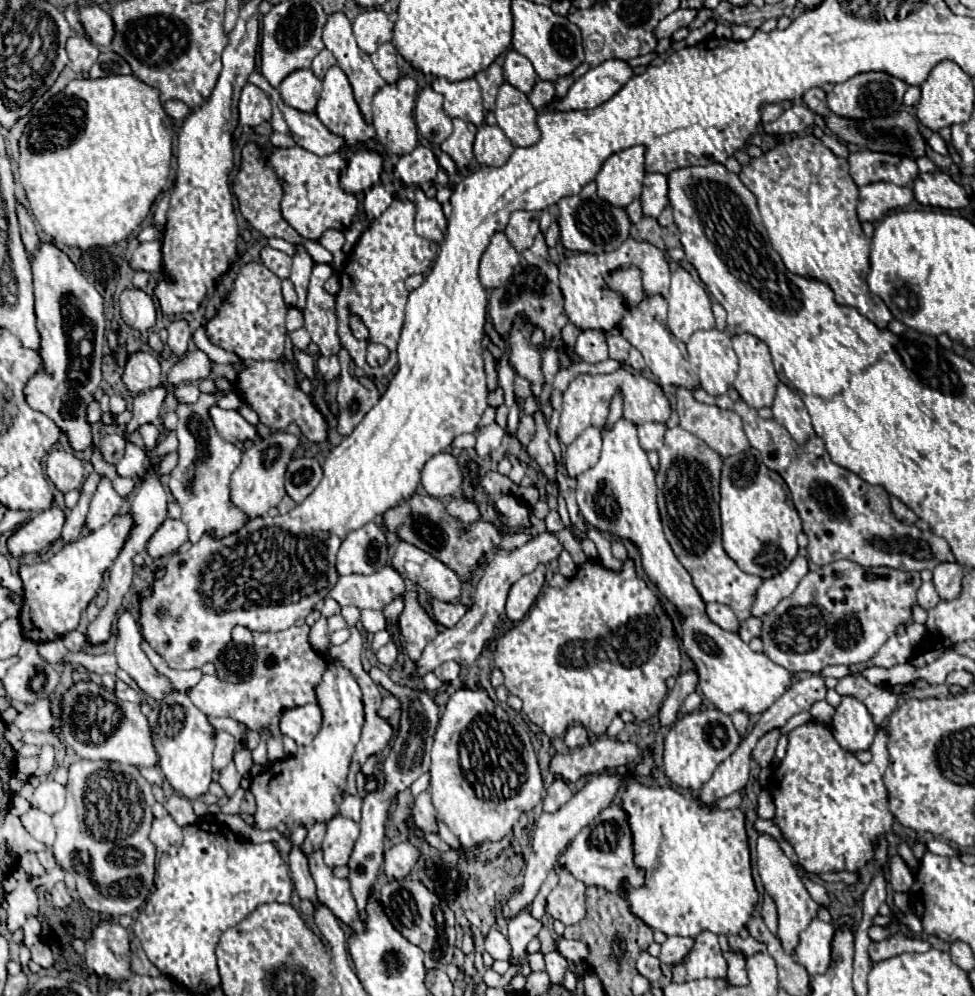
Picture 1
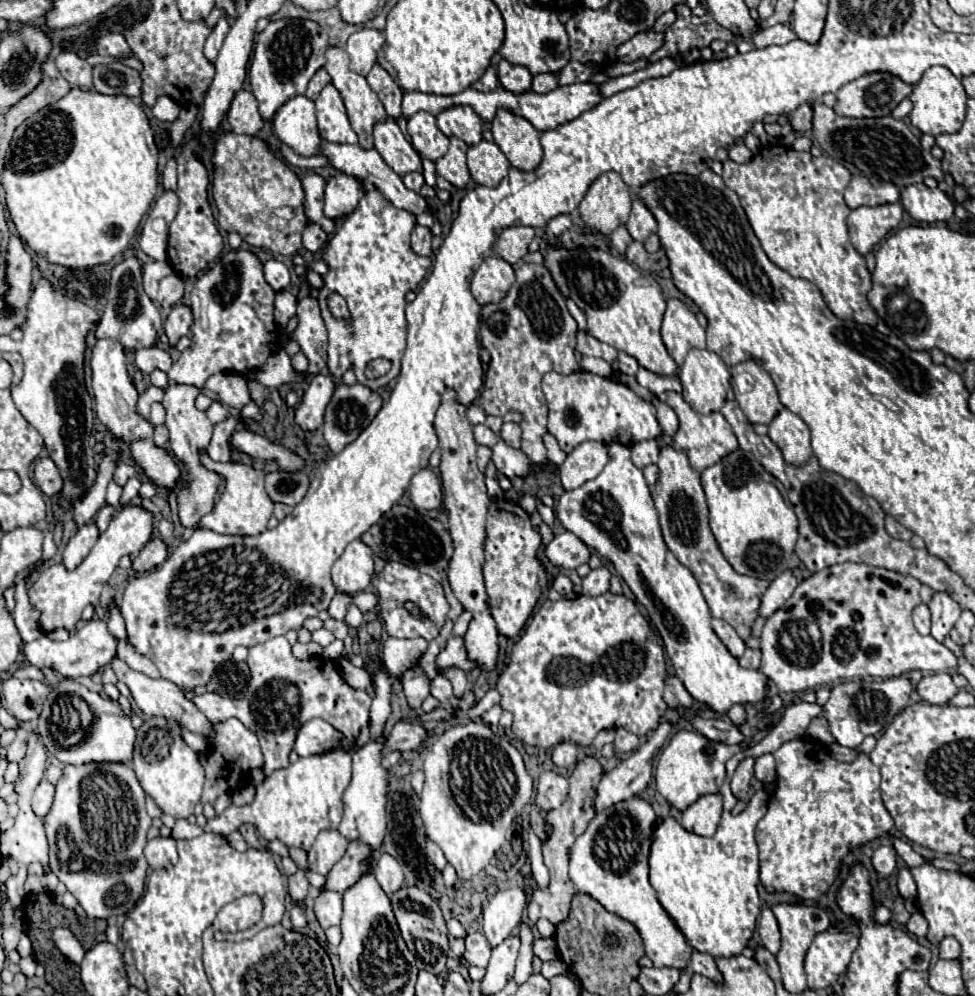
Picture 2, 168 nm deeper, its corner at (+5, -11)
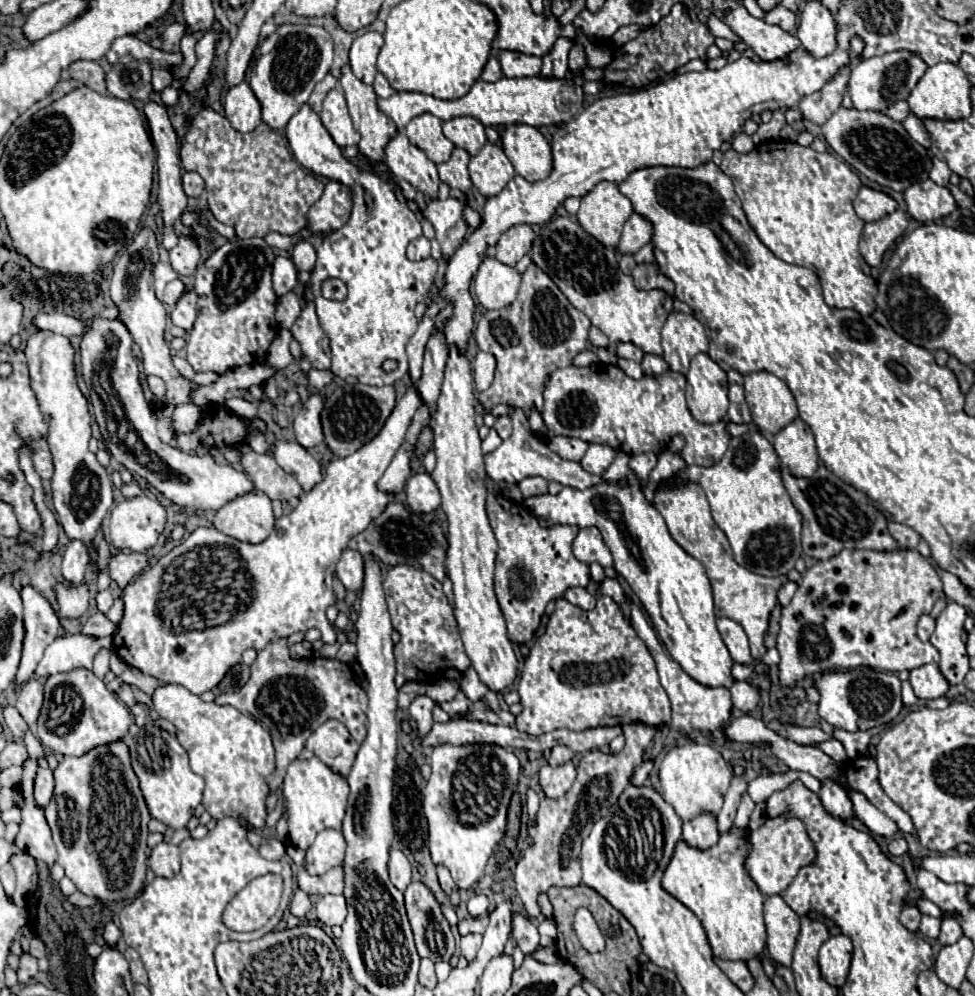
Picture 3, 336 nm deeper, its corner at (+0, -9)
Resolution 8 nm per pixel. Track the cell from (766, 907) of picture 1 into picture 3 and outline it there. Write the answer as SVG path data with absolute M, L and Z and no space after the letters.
M768 896L764 902L764 920L766 920L770 956L778 964L790 966L792 950L800 930L798 914L780 896Z

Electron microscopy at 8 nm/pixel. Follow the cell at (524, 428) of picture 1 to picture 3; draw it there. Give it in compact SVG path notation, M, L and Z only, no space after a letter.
M500 416L500 418L496 420L496 424L494 424L494 430L498 432L498 436L500 436L502 440L510 438L510 434L512 434L512 422L510 422L510 418L508 418L508 416Z

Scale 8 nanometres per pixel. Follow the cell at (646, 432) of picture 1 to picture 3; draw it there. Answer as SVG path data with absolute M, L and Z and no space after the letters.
M644 452L644 454L638 454L638 456L630 458L630 470L640 480L648 480L648 474L652 472L654 466L656 466L656 454L654 452Z

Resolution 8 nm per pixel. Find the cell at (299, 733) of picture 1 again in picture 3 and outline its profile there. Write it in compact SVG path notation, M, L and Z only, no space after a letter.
M328 720L322 726L318 726L314 734L310 734L306 748L314 752L326 766L346 776L354 764L358 742L354 742L354 738L342 722Z

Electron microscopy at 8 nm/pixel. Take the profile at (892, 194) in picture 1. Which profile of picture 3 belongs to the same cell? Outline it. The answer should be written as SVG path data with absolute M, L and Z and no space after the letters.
M896 210L880 220L866 222L860 236L860 252L870 266L880 266L884 252L892 247L898 236L908 228L906 212Z

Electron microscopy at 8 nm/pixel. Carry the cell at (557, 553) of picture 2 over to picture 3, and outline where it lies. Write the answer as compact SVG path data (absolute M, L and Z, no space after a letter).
M584 528L572 542L572 552L580 562L592 564L598 562L600 566L612 566L612 554L606 548L598 528Z

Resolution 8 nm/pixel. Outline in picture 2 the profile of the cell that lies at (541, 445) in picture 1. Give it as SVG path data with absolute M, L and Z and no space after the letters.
M521 264L521 268L515 272L517 280L507 292L507 296L499 304L485 304L481 310L481 344L491 354L491 364L483 380L481 394L477 398L477 406L485 414L493 416L505 416L507 410L519 412L523 418L519 422L521 426L521 450L533 460L533 464L547 464L545 446L541 444L541 436L547 432L547 408L545 408L545 396L541 390L541 378L555 370L561 374L573 374L579 370L579 362L575 358L575 346L577 346L577 322L569 314L565 306L565 298L557 290L553 278L549 276L549 270L543 264Z

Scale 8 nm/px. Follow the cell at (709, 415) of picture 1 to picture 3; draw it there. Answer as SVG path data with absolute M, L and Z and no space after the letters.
M592 364L586 368L580 366L568 366L562 370L554 370L550 374L550 382L546 384L544 390L544 424L550 430L550 436L570 436L570 438L580 438L584 442L596 442L596 444L608 444L614 450L622 450L626 454L640 454L640 452L664 452L664 448L672 434L682 434L686 444L682 448L682 458L688 466L714 466L726 452L726 446L730 442L730 434L726 430L726 422L720 420L716 424L702 424L698 422L684 398L684 384L686 378L676 372L668 372L660 378L644 376L642 380L632 380L628 378L618 366L612 364Z

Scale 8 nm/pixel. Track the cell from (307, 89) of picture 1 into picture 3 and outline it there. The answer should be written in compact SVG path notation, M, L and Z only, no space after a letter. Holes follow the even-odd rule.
M304 104L286 124L286 138L298 164L312 170L318 176L338 180L352 188L354 208L350 220L336 232L328 234L318 248L318 260L310 272L316 314L324 332L330 338L332 348L332 372L338 378L356 376L362 384L386 386L394 384L408 372L406 344L414 334L418 320L414 316L416 302L428 298L438 262L430 256L426 260L408 260L406 246L422 236L422 226L414 212L396 200L392 182L376 176L374 172L362 172L346 158L336 146L328 130L322 126L320 116ZM338 278L348 286L344 302L330 302L322 296L322 282ZM382 360L398 360L394 372L380 368Z

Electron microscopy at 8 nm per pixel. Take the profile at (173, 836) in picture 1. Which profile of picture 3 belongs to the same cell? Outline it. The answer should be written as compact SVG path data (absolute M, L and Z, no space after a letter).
M160 842L158 846L152 848L148 866L156 876L172 878L180 866L180 848L170 842Z

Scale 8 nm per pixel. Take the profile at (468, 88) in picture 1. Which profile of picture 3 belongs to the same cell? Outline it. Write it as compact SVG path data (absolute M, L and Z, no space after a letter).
M458 116L446 120L442 126L444 126L444 136L454 146L464 148L470 156L476 156L480 148L486 144L485 126L472 116Z

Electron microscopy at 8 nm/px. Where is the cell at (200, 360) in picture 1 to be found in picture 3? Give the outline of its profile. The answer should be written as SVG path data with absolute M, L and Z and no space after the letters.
M236 238L220 246L204 264L198 266L194 284L194 292L198 294L198 318L186 344L186 360L192 364L194 372L224 374L234 366L248 366L266 360L268 348L278 332L278 322L274 318L276 294L272 290L272 264L274 252L262 238Z

